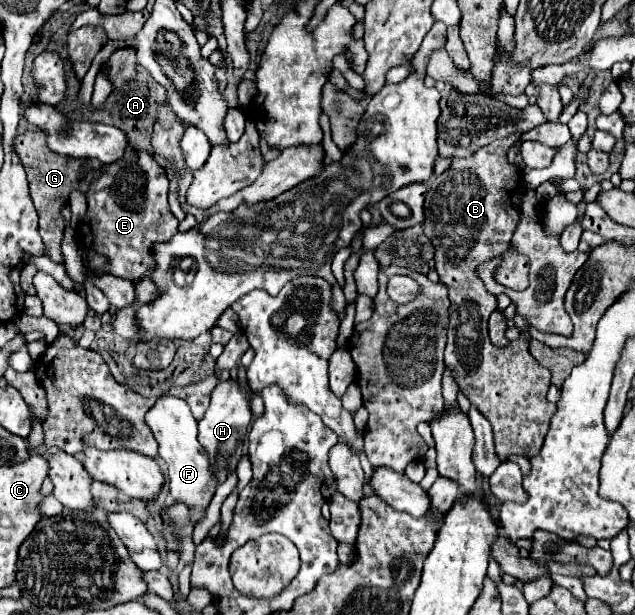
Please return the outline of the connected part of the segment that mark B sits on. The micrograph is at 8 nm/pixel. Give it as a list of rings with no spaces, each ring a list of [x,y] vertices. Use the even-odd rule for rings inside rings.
[[[506,137],[500,141],[494,141],[482,149],[478,149],[474,155],[464,157],[464,159],[454,159],[450,169],[444,171],[442,175],[434,177],[428,183],[428,195],[424,203],[424,231],[428,233],[434,249],[436,249],[436,273],[440,277],[440,283],[448,287],[448,297],[450,297],[450,323],[448,323],[448,345],[446,345],[446,367],[452,371],[456,385],[460,391],[470,399],[470,403],[490,421],[492,431],[494,431],[494,443],[496,443],[496,453],[500,461],[506,461],[508,455],[516,453],[522,457],[534,457],[540,451],[540,445],[546,437],[552,413],[556,411],[556,405],[546,399],[548,387],[550,387],[550,371],[542,367],[530,353],[528,353],[528,343],[522,337],[511,341],[505,347],[494,347],[488,341],[488,317],[496,309],[496,297],[488,295],[484,285],[476,281],[476,265],[480,261],[488,259],[502,259],[508,263],[500,263],[496,269],[496,281],[500,285],[510,287],[514,291],[522,291],[528,287],[528,257],[510,253],[512,249],[512,235],[516,229],[516,221],[520,219],[520,201],[524,195],[524,185],[520,177],[520,169],[512,167],[506,161],[506,153],[510,145],[518,139],[516,137]]]

